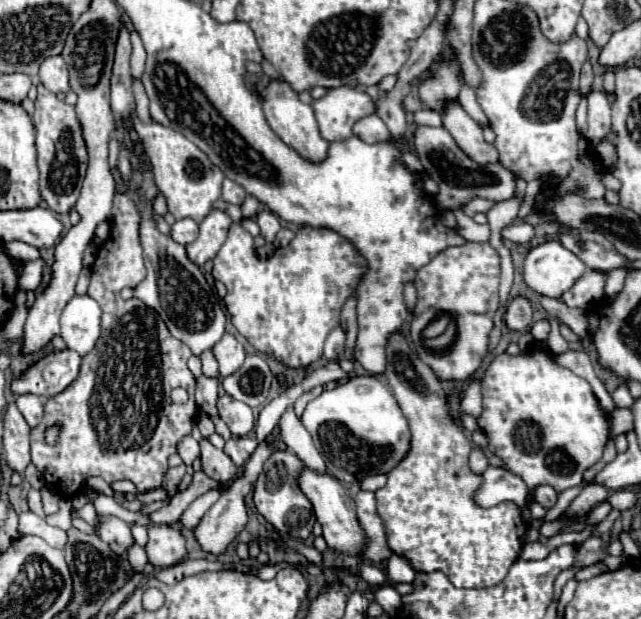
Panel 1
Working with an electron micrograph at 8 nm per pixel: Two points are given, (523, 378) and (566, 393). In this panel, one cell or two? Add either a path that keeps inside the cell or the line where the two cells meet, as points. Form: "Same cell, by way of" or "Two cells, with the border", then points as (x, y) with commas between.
Same cell, by way of (541, 388)

